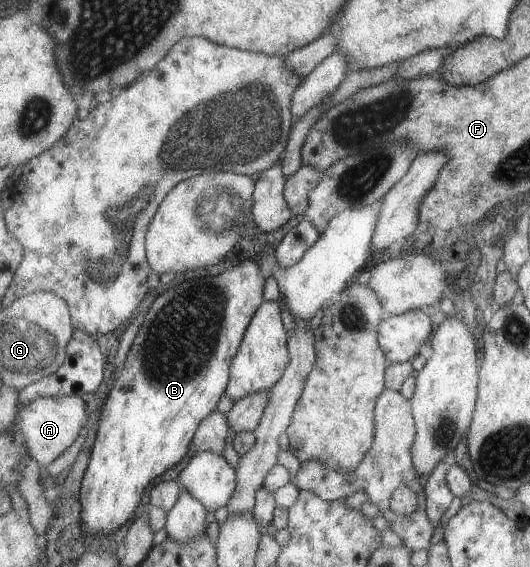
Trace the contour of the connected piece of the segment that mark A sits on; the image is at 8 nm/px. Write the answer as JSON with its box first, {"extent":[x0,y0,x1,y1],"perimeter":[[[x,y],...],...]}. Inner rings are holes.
{"extent":[17,395,87,466],"perimeter":[[[43,395],[18,410],[17,421],[27,441],[28,455],[40,466],[51,465],[59,459],[77,441],[81,429],[87,424],[87,403],[77,395]]]}

